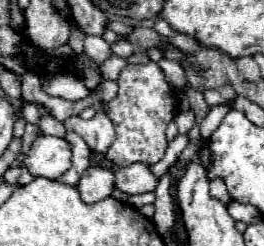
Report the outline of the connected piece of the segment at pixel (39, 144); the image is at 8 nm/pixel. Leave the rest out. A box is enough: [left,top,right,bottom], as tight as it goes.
[23,135,71,179]

